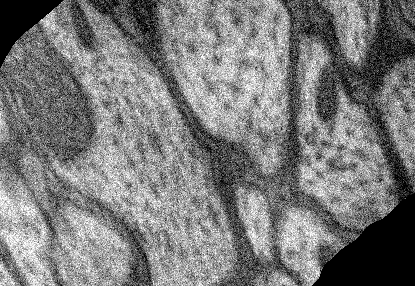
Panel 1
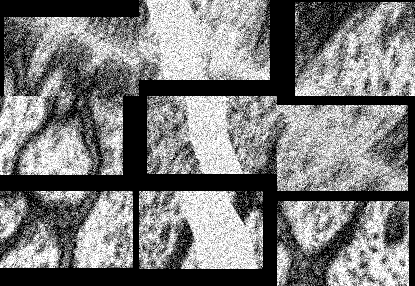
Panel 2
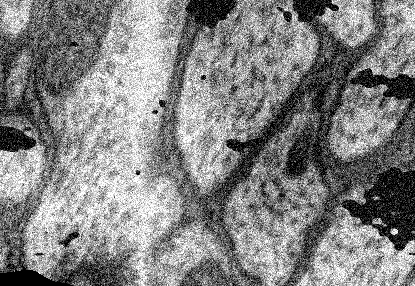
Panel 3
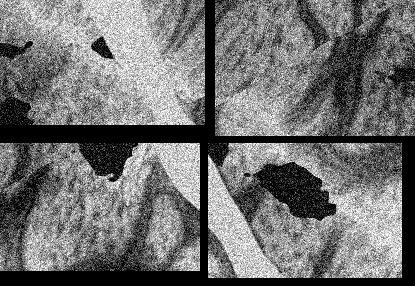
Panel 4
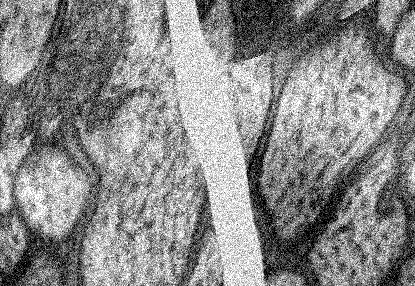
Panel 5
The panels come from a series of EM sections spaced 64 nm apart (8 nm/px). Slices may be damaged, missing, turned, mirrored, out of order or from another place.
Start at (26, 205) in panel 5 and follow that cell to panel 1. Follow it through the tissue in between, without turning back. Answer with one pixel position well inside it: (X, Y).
(93, 257)

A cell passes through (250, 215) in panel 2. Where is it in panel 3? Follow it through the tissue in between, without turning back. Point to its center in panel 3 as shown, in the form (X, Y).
(161, 210)

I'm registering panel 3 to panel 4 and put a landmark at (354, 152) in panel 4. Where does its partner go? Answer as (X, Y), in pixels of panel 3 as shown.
(351, 159)

